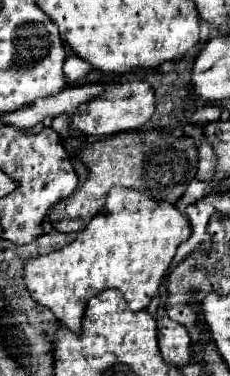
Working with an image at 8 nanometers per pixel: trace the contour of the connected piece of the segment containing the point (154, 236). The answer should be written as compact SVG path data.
M114 186L106 210L94 216L74 242L24 266L24 282L38 304L50 308L68 330L80 332L88 300L108 288L120 290L132 312L148 308L176 248L188 236L188 218L174 204L148 198L134 188Z

